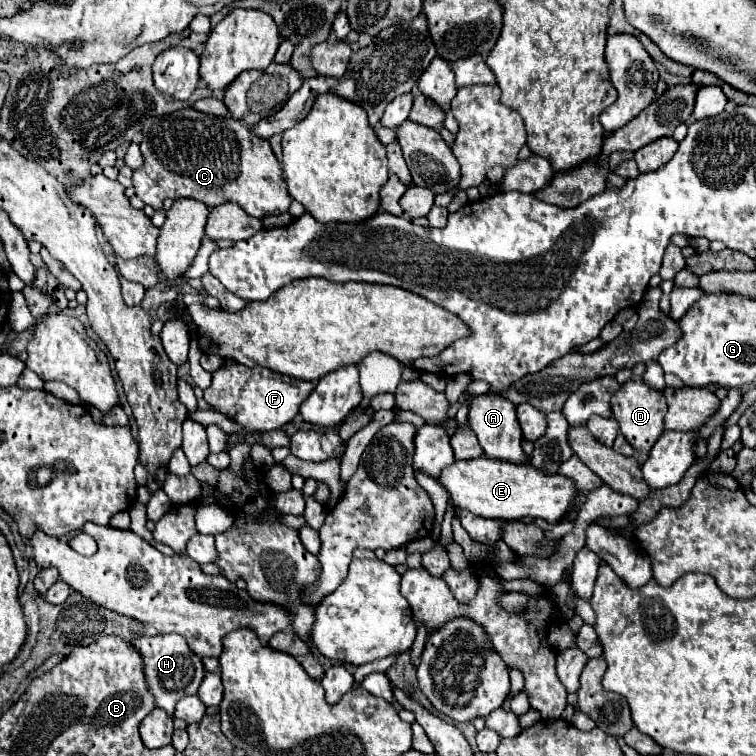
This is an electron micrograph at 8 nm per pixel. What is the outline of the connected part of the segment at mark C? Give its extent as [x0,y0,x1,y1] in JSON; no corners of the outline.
[133,108,291,218]

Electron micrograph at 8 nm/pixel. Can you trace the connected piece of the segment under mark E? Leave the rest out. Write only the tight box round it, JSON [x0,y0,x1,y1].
[439,456,579,524]

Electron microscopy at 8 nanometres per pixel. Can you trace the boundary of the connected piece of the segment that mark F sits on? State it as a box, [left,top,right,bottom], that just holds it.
[203,362,311,432]

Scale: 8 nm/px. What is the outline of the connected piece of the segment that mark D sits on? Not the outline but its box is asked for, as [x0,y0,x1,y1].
[611,380,667,454]

